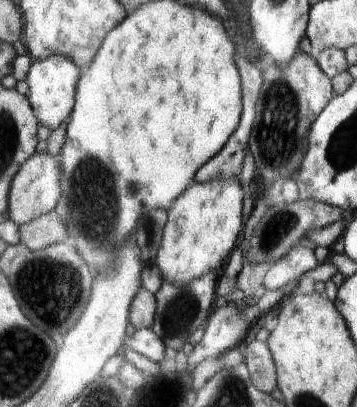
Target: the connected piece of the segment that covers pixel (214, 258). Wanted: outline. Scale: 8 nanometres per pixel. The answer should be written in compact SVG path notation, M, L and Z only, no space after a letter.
M235 180L196 181L183 192L176 200L176 208L169 208L166 212L168 222L155 258L164 279L186 285L222 266L224 258L232 254L242 230L242 198L244 190Z

